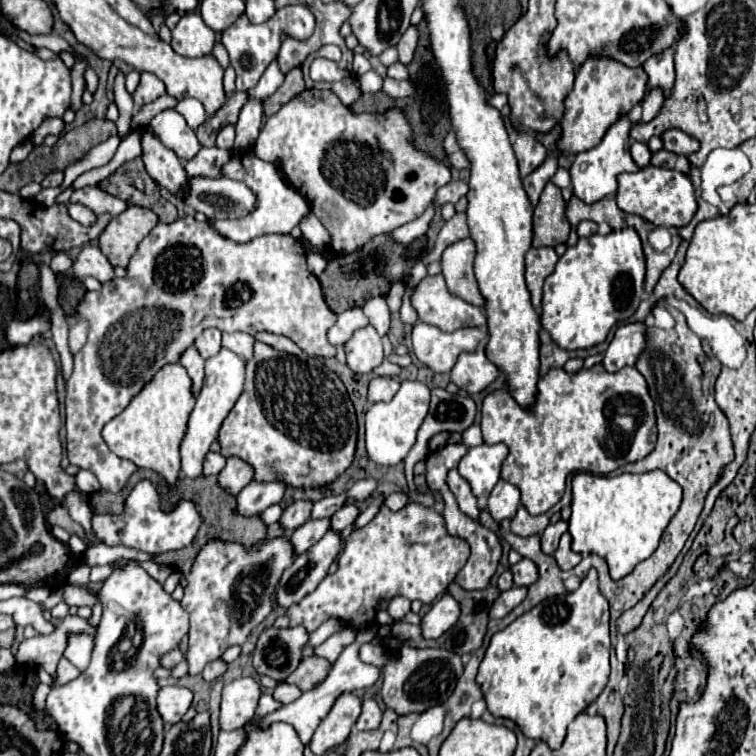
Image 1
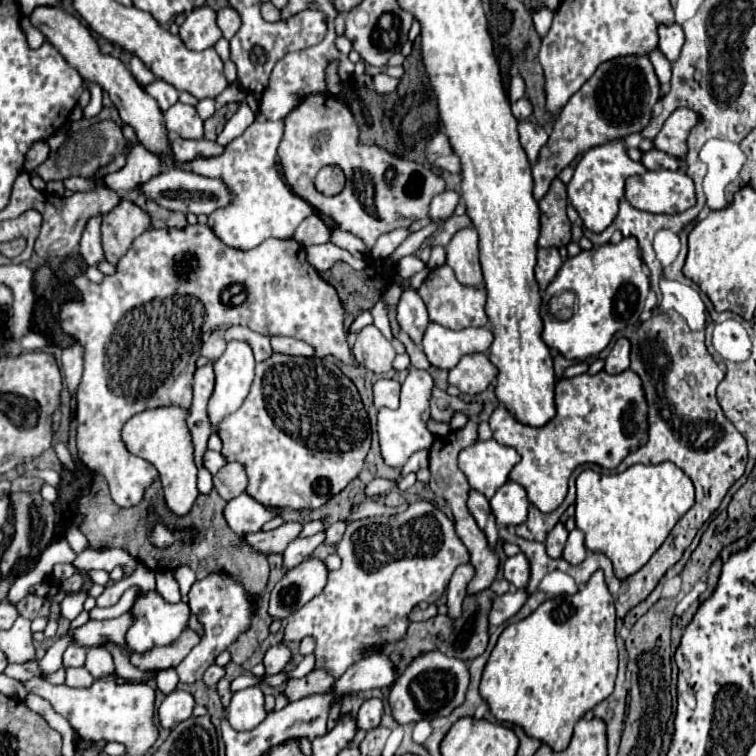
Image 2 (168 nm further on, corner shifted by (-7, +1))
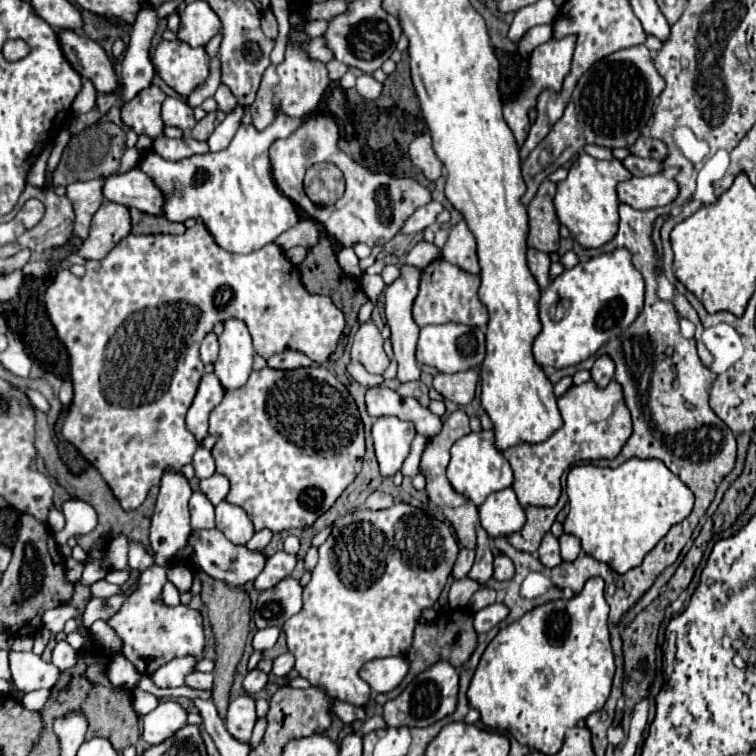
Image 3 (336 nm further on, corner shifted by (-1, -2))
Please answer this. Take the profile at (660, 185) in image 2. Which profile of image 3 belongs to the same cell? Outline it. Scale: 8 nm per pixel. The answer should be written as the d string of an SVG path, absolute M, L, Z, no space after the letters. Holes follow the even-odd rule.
M663 173L631 177L629 181L617 185L617 195L621 203L627 203L639 211L649 211L673 203L679 195L679 185L673 179L667 179Z

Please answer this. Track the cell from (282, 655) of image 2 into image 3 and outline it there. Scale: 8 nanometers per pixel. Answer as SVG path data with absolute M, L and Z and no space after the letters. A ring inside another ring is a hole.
M253 669L251 673L245 675L243 687L245 687L247 693L257 693L257 691L261 691L265 685L267 685L267 673L263 673L263 671L259 671L259 669Z

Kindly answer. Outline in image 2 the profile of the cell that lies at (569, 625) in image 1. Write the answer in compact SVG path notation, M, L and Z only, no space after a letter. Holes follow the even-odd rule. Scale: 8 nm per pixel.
M597 570L577 594L549 598L531 616L509 624L501 632L483 670L479 692L499 722L521 726L527 736L549 744L555 752L561 752L569 746L577 720L613 692L615 676L615 602L603 580L603 570Z

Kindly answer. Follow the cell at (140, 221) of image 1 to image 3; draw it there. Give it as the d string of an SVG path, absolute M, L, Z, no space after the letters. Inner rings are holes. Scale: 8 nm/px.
M105 201L101 209L95 213L91 221L91 231L87 241L79 247L79 255L83 259L101 261L107 253L127 235L131 233L131 217L129 209L119 203Z

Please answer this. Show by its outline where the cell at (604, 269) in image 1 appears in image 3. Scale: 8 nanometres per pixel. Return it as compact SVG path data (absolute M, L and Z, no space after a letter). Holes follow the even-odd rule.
M615 249L613 253L605 253L601 257L593 257L587 263L579 263L573 269L565 269L559 277L555 277L551 281L551 285L541 293L541 301L539 301L539 319L541 319L541 333L535 337L533 343L533 353L535 353L535 361L541 367L569 367L569 365L577 365L583 363L585 359L589 359L601 345L605 345L613 335L619 335L621 331L625 331L633 319L641 313L643 307L643 279L641 273L633 267L631 263L631 255L625 249ZM559 301L569 301L569 309L567 315L561 321L553 321L549 315L549 307L557 305Z

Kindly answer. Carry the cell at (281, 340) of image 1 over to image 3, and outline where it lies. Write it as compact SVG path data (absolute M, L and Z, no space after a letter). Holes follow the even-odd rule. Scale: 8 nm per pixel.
M285 349L283 353L275 353L269 357L269 367L273 369L293 369L293 367L307 367L311 359L297 349Z

